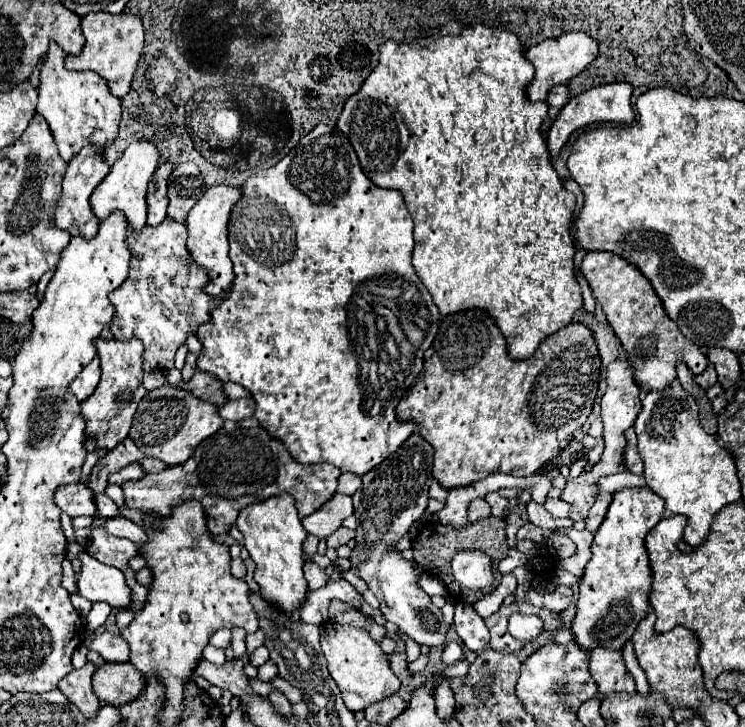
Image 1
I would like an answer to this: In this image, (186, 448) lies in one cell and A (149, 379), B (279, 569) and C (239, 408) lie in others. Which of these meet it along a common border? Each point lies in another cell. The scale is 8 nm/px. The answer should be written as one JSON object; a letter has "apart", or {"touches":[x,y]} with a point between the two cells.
{"A":{"touches":[157,388]},"B":"apart","C":{"touches":[219,414]}}

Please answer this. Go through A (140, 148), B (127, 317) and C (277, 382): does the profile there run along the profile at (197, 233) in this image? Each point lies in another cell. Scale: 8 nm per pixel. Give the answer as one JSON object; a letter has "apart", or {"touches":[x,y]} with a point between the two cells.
{"A":"apart","B":{"touches":[198,265]},"C":{"touches":[228,243]}}

